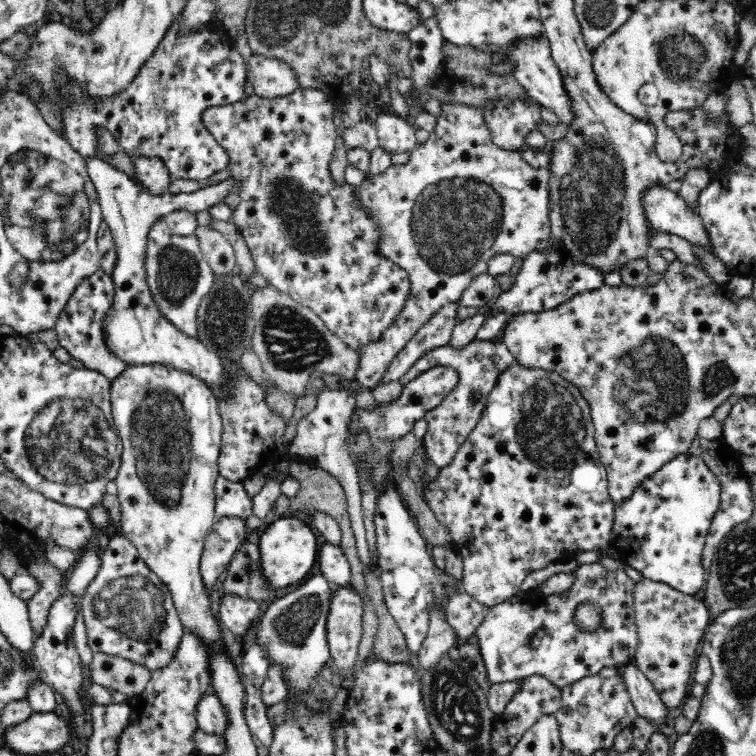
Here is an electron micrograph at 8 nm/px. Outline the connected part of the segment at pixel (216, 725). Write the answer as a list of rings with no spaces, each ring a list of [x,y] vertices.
[[[211,694],[206,696],[198,706],[198,725],[202,732],[224,736],[230,726],[229,711],[220,697]]]

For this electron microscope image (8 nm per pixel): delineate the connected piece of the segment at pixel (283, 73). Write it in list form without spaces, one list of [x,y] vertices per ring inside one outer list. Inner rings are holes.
[[[252,53],[247,64],[250,84],[260,96],[284,96],[299,87],[288,63]]]

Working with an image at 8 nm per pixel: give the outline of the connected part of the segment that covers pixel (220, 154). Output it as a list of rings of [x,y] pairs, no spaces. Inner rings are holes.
[[[178,13],[170,23],[154,54],[144,63],[133,83],[126,92],[104,100],[97,110],[90,105],[90,100],[73,84],[66,88],[62,100],[54,100],[60,112],[64,129],[61,132],[72,147],[82,156],[96,157],[100,148],[98,128],[103,128],[112,135],[117,145],[130,159],[158,159],[169,171],[173,179],[204,181],[227,165],[227,154],[216,137],[206,127],[205,111],[210,108],[225,107],[234,104],[246,96],[248,90],[248,72],[242,54],[234,50],[235,41],[228,30],[218,20],[204,27],[184,27],[182,13]],[[70,92],[77,96],[78,106],[71,106]]]

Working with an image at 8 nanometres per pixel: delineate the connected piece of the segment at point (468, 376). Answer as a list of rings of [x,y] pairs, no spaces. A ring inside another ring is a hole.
[[[470,341],[463,347],[456,347],[448,343],[426,351],[399,380],[402,385],[408,384],[415,376],[435,366],[451,366],[458,373],[458,384],[440,404],[428,409],[423,416],[428,422],[428,429],[423,437],[424,443],[426,443],[430,459],[439,468],[451,466],[450,464],[454,462],[460,446],[468,440],[470,432],[480,422],[482,412],[486,410],[490,392],[498,384],[500,376],[514,364],[516,364],[515,356],[507,346],[500,342]]]

